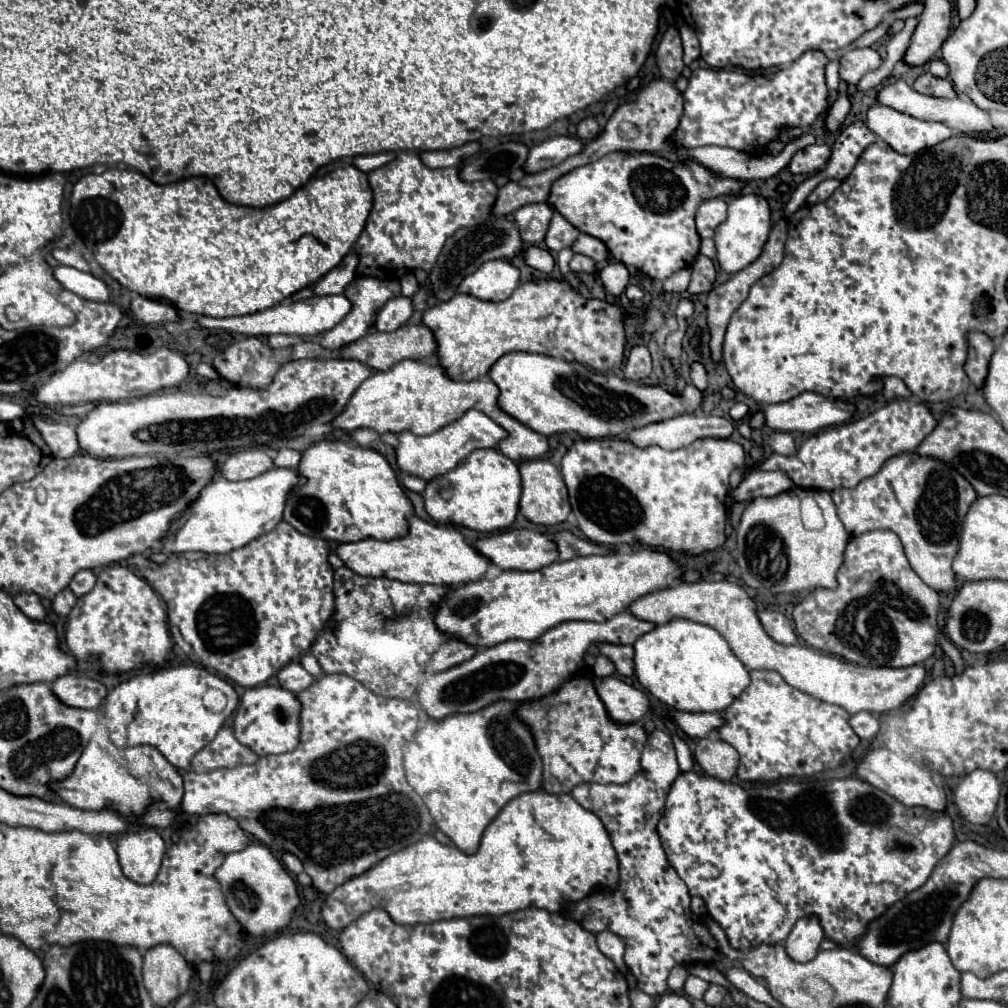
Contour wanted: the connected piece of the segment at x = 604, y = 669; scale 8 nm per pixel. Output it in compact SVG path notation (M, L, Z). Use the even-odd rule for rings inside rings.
M597 656L597 660L595 660L595 664L593 664L593 674L597 676L597 678L601 678L601 676L611 676L615 672L615 666L613 666L613 662L607 658L607 656Z

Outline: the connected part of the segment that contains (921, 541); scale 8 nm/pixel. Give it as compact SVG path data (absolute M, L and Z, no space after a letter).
M901 454L889 458L883 468L857 484L857 488L839 488L831 492L839 520L851 536L869 530L891 530L899 536L905 556L917 576L937 592L955 592L955 574L951 562L957 556L957 544L965 514L977 492L951 466L921 458L917 454Z

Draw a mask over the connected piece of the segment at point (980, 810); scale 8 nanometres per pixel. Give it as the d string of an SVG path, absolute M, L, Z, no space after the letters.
M987 770L967 774L953 794L953 802L971 824L987 824L995 814L997 800L999 782L995 774Z

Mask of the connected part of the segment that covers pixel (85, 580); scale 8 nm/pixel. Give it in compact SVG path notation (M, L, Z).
M81 570L73 576L73 580L69 582L69 588L75 596L83 596L95 586L95 582L97 582L97 576L93 570Z

